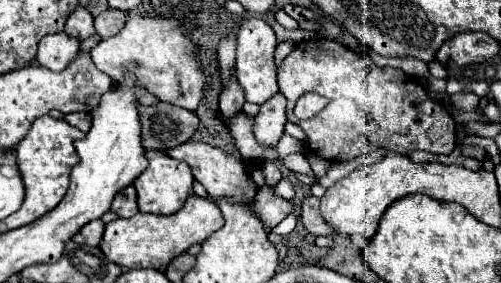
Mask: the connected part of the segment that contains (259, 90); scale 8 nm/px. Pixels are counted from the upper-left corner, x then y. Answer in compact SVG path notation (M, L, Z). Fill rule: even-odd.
M258 18L242 20L236 34L236 78L244 90L246 102L264 104L270 96L278 92L276 84L276 66L274 66L274 48L276 48L274 30Z

